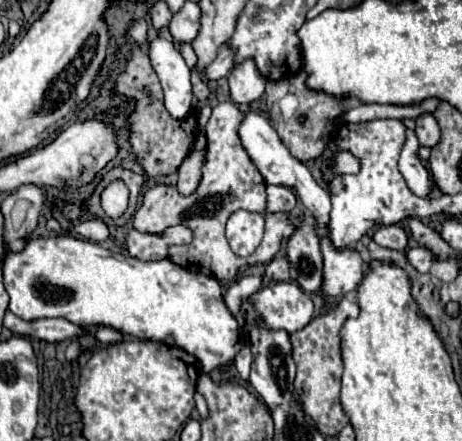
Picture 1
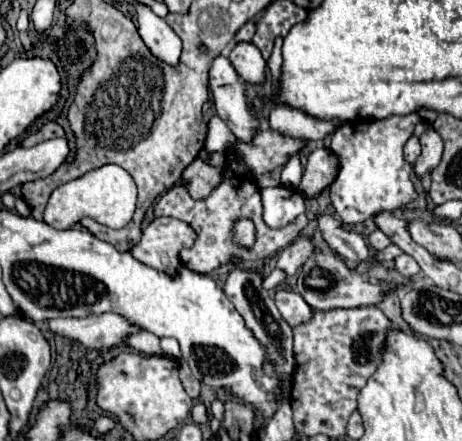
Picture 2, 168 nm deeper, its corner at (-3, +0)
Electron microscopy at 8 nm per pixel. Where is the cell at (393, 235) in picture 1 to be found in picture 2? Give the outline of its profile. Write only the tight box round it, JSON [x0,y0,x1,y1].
[368,229,392,249]

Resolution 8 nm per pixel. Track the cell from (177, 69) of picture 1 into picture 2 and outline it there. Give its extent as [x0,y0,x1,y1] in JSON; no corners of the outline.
[136,3,182,67]

